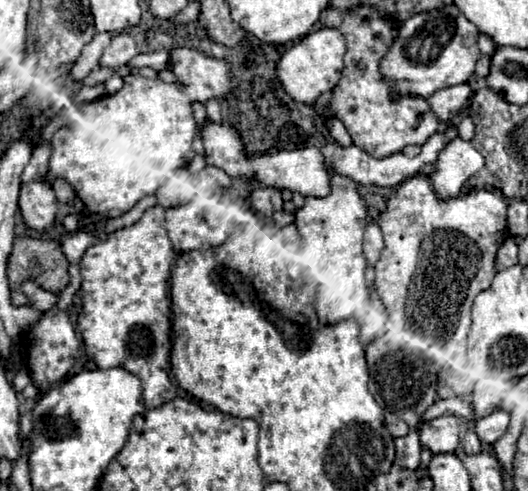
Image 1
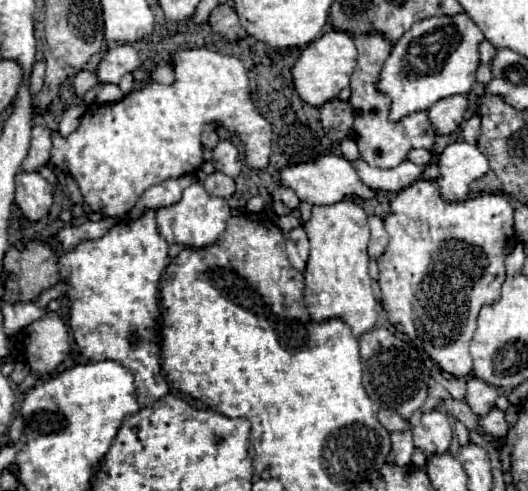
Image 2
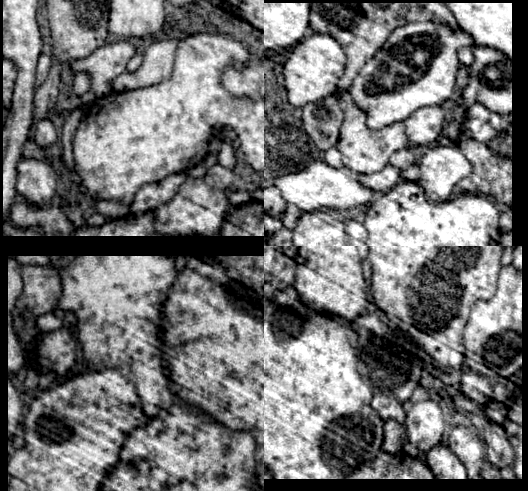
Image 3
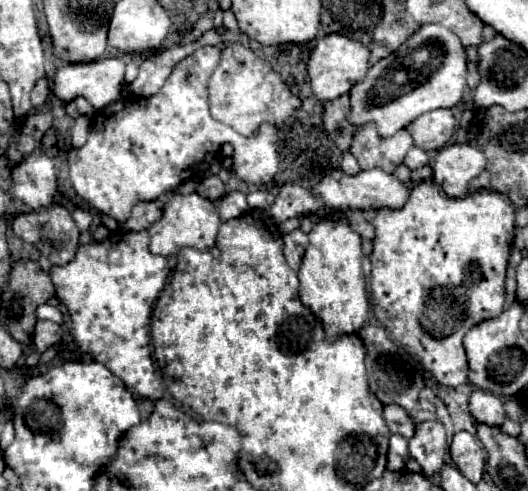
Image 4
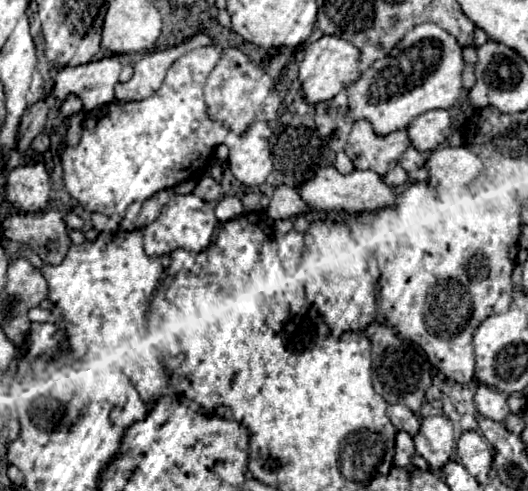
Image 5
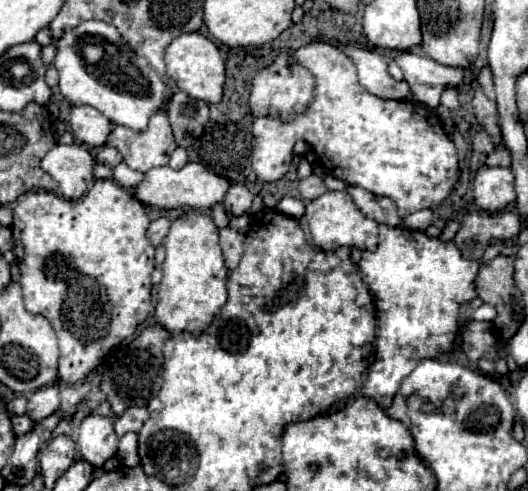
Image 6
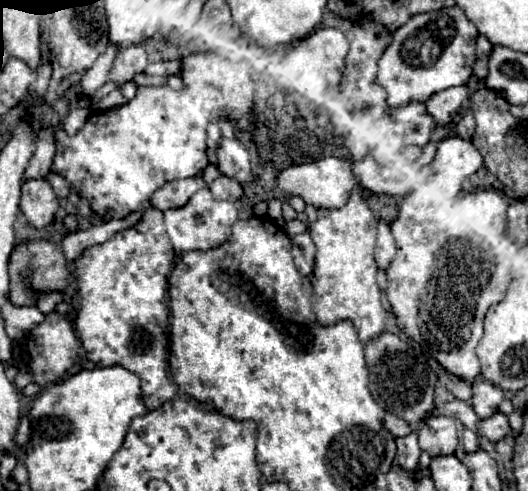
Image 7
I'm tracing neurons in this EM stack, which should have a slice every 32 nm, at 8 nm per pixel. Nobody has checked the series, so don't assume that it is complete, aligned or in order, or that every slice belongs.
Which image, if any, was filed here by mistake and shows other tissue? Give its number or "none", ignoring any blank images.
none

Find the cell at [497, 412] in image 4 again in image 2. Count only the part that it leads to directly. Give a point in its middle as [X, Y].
[481, 398]

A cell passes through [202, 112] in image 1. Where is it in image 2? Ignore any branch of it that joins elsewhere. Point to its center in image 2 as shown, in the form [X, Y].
[210, 137]

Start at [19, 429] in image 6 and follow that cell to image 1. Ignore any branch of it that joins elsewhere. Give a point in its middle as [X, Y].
[491, 430]

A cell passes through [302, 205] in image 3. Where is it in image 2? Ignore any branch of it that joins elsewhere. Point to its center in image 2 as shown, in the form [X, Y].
[327, 180]

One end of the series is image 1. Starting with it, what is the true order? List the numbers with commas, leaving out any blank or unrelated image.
1, 7, 2, 3, 6, 5, 4

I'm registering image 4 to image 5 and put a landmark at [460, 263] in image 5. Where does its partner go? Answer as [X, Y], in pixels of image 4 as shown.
[454, 265]

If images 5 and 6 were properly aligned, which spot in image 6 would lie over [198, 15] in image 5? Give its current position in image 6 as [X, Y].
[323, 13]

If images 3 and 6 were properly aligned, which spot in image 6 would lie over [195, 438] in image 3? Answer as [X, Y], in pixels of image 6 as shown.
[340, 428]

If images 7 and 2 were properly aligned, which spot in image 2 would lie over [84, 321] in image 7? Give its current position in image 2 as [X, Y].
[78, 316]

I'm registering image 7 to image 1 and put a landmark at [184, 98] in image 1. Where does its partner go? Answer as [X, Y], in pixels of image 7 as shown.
[196, 108]

